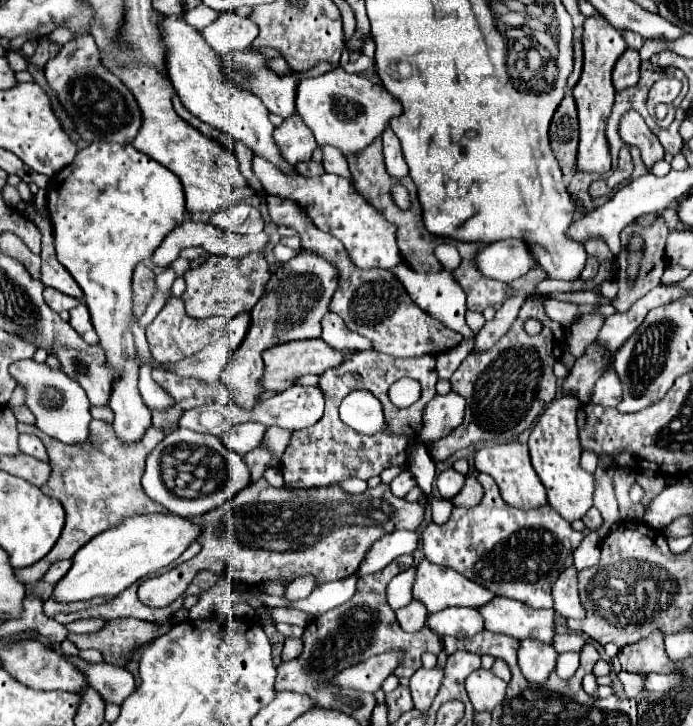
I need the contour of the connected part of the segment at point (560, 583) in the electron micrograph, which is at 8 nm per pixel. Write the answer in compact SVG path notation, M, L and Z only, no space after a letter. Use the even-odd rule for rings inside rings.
M568 567L560 573L560 577L556 579L554 587L552 587L552 597L554 597L554 609L562 615L562 617L572 617L572 619L582 619L586 615L584 607L580 605L578 599L578 571L574 571L574 567Z

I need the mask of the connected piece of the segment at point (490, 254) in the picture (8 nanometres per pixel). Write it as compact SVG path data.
M502 239L484 245L476 253L476 265L478 271L486 277L498 279L502 283L512 283L534 267L534 259L530 257L524 241Z

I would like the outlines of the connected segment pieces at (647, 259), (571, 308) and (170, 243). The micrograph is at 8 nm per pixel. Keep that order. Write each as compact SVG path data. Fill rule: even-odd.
M660 217L656 219L656 223L654 223L652 227L643 228L633 222L621 231L620 240L624 247L624 251L622 251L622 255L618 257L620 269L618 269L618 273L616 273L616 281L618 281L618 285L620 285L620 291L618 291L618 297L616 297L616 301L614 301L614 307L616 307L618 311L626 311L634 301L638 301L638 299L644 297L650 289L654 289L656 285L660 285L660 275L662 275L662 271L666 269L666 261L664 261L664 245L666 245L666 237L668 237L668 227L664 225L664 221L662 221ZM634 235L642 237L642 241L644 241L644 245L642 245L642 267L640 267L638 277L628 285L628 275L626 275L626 267L624 267L624 265L628 263L626 247L629 243L629 239L634 237Z
M544 297L544 299L542 299L542 303L544 303L544 309L546 309L546 315L548 315L550 319L558 321L560 325L568 325L574 317L594 311L594 307L592 307L592 305L562 303L562 301L556 301L556 299L550 299L550 297Z
M184 219L184 223L180 223L174 231L170 231L170 235L162 241L162 245L154 251L152 255L152 263L154 265L170 265L174 259L178 259L180 251L186 249L186 247L200 247L212 255L226 255L226 257L244 257L246 253L252 253L252 251L262 251L264 245L269 242L269 236L262 231L258 234L250 235L234 235L234 233L228 233L224 229L218 229L210 223L200 223L200 221L192 221L192 219Z

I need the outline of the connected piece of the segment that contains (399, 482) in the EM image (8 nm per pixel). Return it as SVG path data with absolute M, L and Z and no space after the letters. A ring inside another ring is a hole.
M404 469L404 471L390 483L392 493L394 493L396 497L406 497L406 493L408 493L414 485L416 485L416 475L414 475L410 469Z

